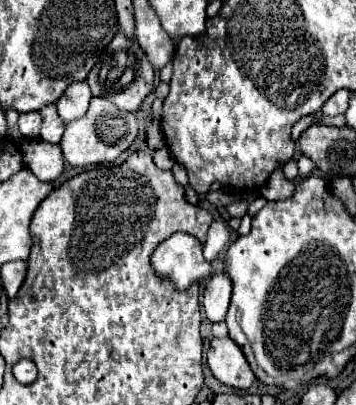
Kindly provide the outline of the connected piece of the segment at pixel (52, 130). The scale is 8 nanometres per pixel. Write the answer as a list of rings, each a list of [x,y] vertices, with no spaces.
[[[45,105],[43,111],[39,111],[43,117],[41,125],[41,139],[47,143],[59,143],[61,135],[65,131],[65,125],[61,123],[59,115],[55,113],[55,105]]]

